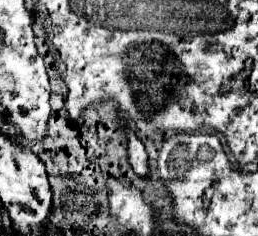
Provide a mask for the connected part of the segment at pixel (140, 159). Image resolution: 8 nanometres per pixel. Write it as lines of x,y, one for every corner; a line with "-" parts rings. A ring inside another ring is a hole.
127,132
127,138
129,138
129,162
133,166
133,170
137,174
147,174
147,152
145,152
145,146
141,144
141,140
133,134
133,132

